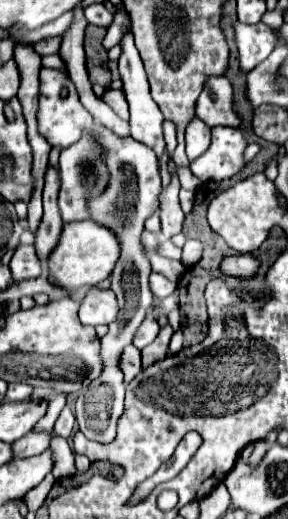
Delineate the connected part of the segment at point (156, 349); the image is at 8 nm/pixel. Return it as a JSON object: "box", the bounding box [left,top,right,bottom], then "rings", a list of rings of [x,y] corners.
{"box":[142,325,174,367],"rings":[[[166,325],[164,329],[160,329],[154,343],[142,349],[142,365],[144,367],[152,365],[152,363],[156,363],[156,361],[160,361],[160,359],[164,359],[168,355],[168,341],[170,341],[172,333],[174,333],[174,329],[170,325]]]}

